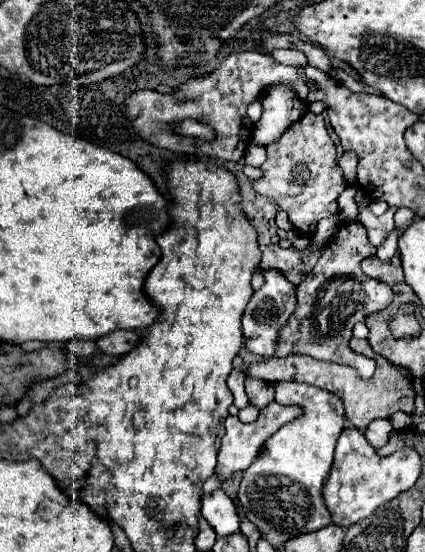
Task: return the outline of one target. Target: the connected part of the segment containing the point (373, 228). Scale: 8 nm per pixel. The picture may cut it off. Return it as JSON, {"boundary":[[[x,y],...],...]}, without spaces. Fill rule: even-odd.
{"boundary":[[[362,190],[356,192],[356,204],[360,206],[360,222],[366,226],[370,242],[374,246],[380,246],[380,242],[384,242],[384,238],[394,228],[394,214],[398,208],[388,208],[384,216],[374,216],[370,212],[370,200],[366,200],[366,196],[362,196]]]}

